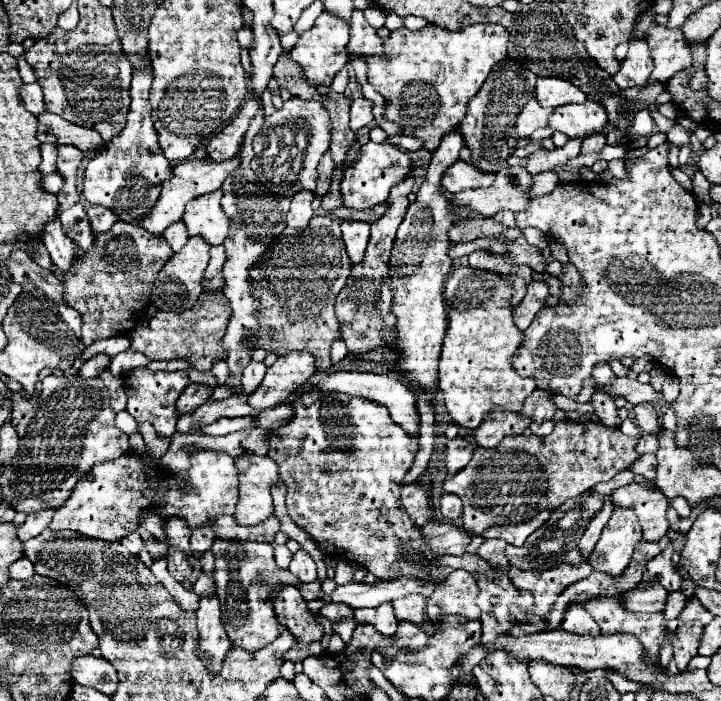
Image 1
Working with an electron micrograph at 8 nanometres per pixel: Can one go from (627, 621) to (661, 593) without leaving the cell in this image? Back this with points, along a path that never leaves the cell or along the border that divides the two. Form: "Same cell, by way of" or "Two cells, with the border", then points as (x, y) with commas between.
Two cells, with the border (620, 597), (620, 599), (622, 599), (624, 603), (624, 607), (626, 607), (628, 611), (634, 613), (663, 613)

